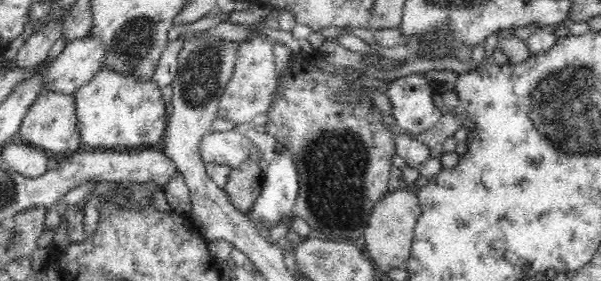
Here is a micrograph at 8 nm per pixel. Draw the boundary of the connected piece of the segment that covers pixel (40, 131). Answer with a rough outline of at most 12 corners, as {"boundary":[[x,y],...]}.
{"boundary":[[43,89],[16,139],[60,155],[81,148],[75,96]]}

